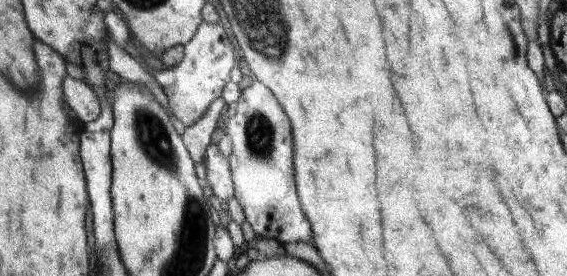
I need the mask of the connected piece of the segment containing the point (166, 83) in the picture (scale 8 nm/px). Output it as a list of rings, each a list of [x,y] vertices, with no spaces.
[[[204,21],[194,40],[185,47],[184,61],[175,68],[154,72],[163,87],[171,110],[187,128],[203,119],[212,103],[223,97],[224,88],[232,82],[232,71],[238,66],[236,49],[228,37],[226,27]]]

